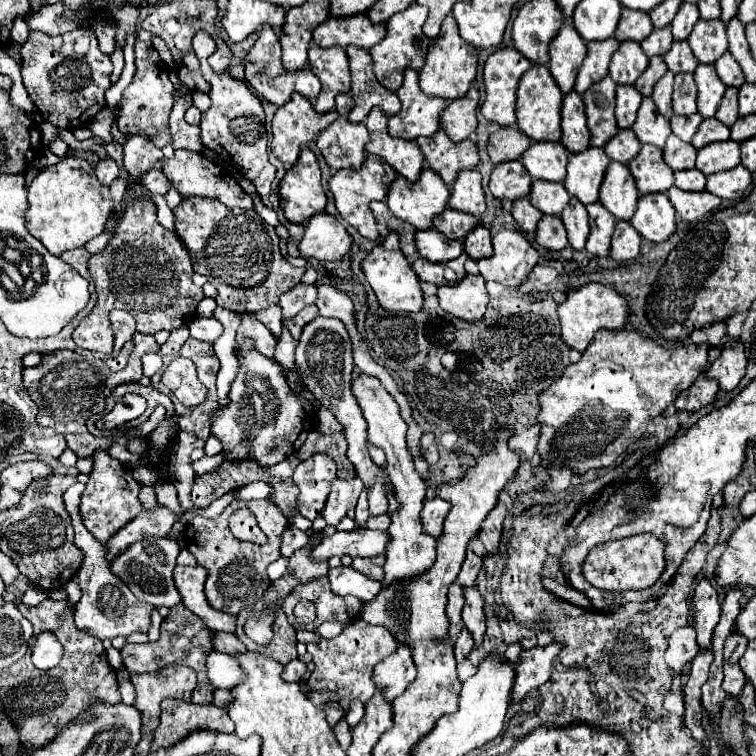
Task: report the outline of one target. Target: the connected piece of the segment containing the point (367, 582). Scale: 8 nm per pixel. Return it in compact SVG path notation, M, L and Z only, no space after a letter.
M353 567L329 569L329 581L331 581L331 589L337 595L343 595L343 597L353 595L361 601L373 601L373 597L377 597L377 593L381 593L383 589L381 581L375 581L365 573L355 571Z

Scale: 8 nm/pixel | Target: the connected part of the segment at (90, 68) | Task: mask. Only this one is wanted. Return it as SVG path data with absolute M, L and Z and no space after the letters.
M83 25L59 37L29 35L21 47L23 85L45 121L63 129L85 127L105 103L105 93L111 87L109 75L113 71L109 55L105 55L93 31Z

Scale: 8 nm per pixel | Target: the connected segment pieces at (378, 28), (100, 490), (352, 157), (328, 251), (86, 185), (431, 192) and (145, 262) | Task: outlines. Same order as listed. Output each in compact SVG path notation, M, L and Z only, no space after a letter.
M359 13L357 17L329 17L313 31L313 43L329 49L329 47L361 47L371 49L385 37L385 25L375 25L369 17Z
M97 449L93 453L93 471L89 473L89 483L81 497L79 511L81 511L81 519L85 527L93 533L97 541L105 543L115 531L119 531L133 517L143 513L143 507L137 499L139 489L141 485L133 479L133 471L127 465L109 457L109 453L105 453L103 449Z
M351 93L337 95L335 103L339 117L317 137L317 147L331 169L359 169L365 161L365 143L369 141L367 127L347 121L353 109Z
M329 213L313 215L305 225L299 251L305 259L341 261L351 249L351 237L345 227Z
M65 157L57 165L39 171L29 187L29 209L27 209L27 231L39 239L51 255L83 247L89 239L103 231L105 219L113 209L109 187L101 185L95 175L95 167L77 157Z
M429 167L423 169L415 183L405 181L405 177L397 177L387 195L387 205L393 215L411 223L419 231L433 227L433 217L447 209L447 201L449 187Z
M135 185L127 191L133 199L121 215L113 241L89 259L89 275L97 289L99 301L91 315L87 315L73 331L73 341L79 347L101 353L111 353L113 349L113 329L107 319L111 309L125 309L133 313L137 319L137 331L155 335L161 329L173 331L185 325L197 303L203 299L203 289L195 287L191 281L193 267L189 251L177 233L165 229L157 221L155 201L145 193L137 193Z

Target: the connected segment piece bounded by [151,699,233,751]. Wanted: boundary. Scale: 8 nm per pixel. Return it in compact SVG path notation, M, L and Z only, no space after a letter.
M165 699L161 703L161 723L153 733L151 751L169 747L197 729L233 733L233 721L229 719L227 711L217 705L195 705L177 699Z

